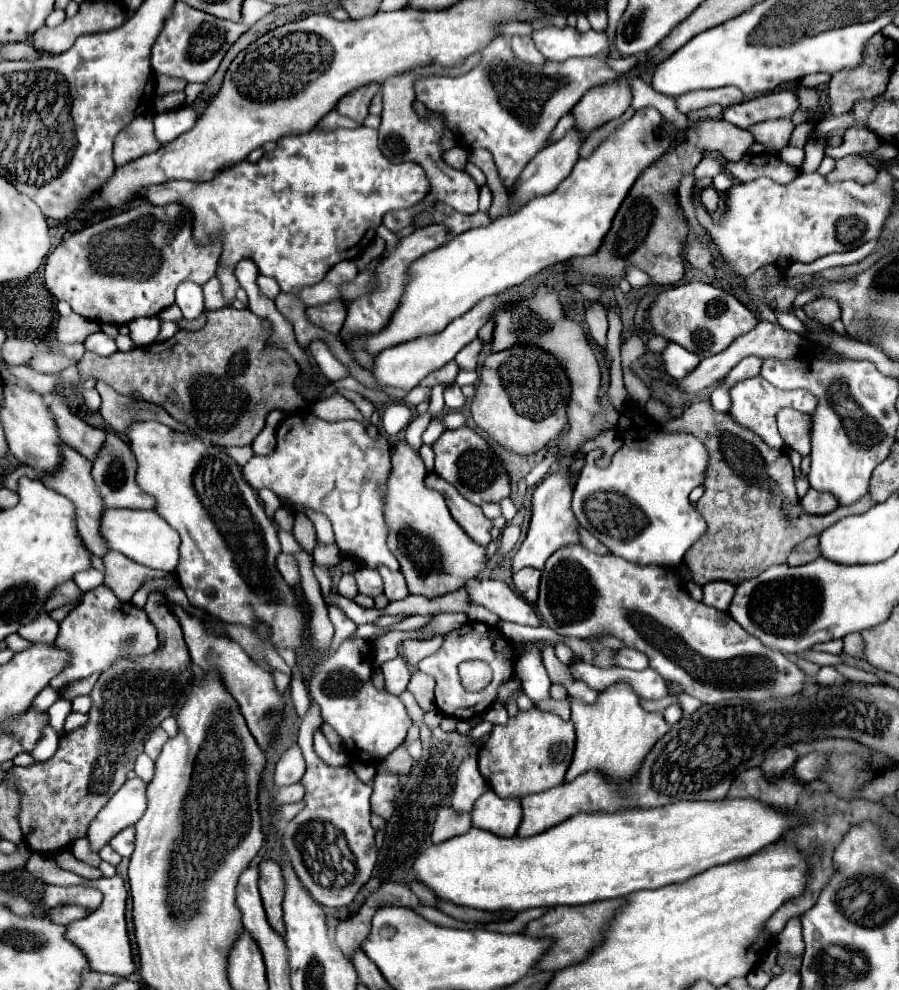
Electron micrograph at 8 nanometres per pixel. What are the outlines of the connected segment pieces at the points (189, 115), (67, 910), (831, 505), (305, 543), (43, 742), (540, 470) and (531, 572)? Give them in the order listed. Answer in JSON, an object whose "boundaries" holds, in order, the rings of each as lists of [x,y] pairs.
{"boundaries":[[[[181,106],[175,110],[163,110],[155,112],[153,124],[155,124],[155,138],[159,140],[161,146],[173,142],[181,134],[189,132],[195,126],[197,114],[189,106]]],[[[63,906],[63,908],[53,908],[53,910],[47,914],[47,918],[53,920],[53,922],[57,922],[57,924],[67,926],[67,924],[71,924],[71,922],[75,922],[75,920],[79,920],[79,918],[83,918],[83,916],[87,916],[87,914],[89,914],[89,912],[83,910],[83,908],[79,908],[79,906]]],[[[813,488],[801,498],[801,504],[807,514],[817,514],[817,516],[829,514],[839,506],[839,502],[837,502],[837,498],[833,498],[833,494],[821,494]]],[[[295,518],[293,536],[303,546],[303,550],[313,552],[313,548],[315,548],[315,528],[313,528],[309,518]]],[[[47,726],[47,728],[45,728],[45,732],[43,732],[43,738],[41,738],[41,740],[39,740],[39,744],[35,746],[35,750],[31,752],[31,754],[33,754],[33,758],[37,758],[39,762],[49,760],[49,758],[55,754],[55,750],[57,750],[57,742],[59,742],[57,734],[53,732],[53,728],[51,728],[51,726]]],[[[545,457],[536,467],[534,467],[525,477],[526,485],[529,488],[533,488],[544,479],[545,474],[548,473],[550,467],[555,463],[556,457]]],[[[521,568],[519,572],[513,574],[518,593],[531,604],[537,600],[539,594],[539,578],[541,572],[537,568]]]]}

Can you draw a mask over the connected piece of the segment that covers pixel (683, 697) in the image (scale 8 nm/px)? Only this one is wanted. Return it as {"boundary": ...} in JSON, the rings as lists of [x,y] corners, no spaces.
{"boundary":[[[671,694],[673,698],[677,698],[677,702],[681,704],[681,708],[683,708],[683,712],[685,714],[693,714],[699,706],[701,706],[701,702],[697,700],[697,698],[693,698],[693,696],[689,696],[689,694]]]}

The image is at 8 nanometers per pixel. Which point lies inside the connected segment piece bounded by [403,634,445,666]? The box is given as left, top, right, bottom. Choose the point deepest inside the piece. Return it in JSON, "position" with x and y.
{"position":[413,650]}

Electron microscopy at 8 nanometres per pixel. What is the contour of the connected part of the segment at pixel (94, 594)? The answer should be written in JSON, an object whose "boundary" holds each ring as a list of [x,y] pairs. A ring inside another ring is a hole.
{"boundary":[[[99,586],[99,588],[93,588],[91,592],[85,592],[81,604],[73,612],[69,612],[69,616],[63,618],[55,644],[59,648],[65,648],[73,656],[69,666],[57,678],[51,680],[51,686],[55,690],[63,690],[73,682],[79,682],[91,676],[93,672],[101,674],[109,670],[113,662],[123,658],[123,650],[125,650],[125,656],[151,654],[159,647],[159,640],[157,628],[149,622],[149,616],[145,614],[145,610],[135,608],[129,602],[121,602],[119,598],[115,598],[115,594],[107,594],[105,586]],[[129,640],[133,640],[133,644],[129,644]]]}

